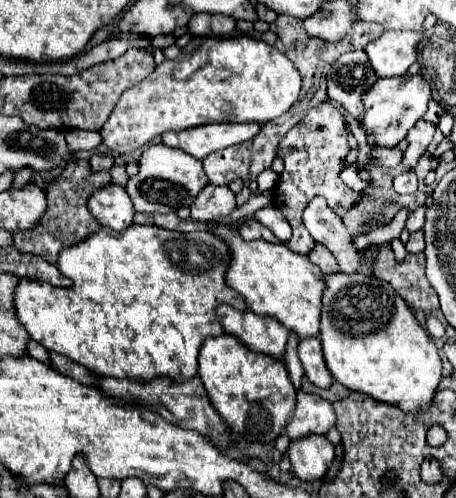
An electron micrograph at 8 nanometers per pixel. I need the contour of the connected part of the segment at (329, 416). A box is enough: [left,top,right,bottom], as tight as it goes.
[285,392,335,440]

